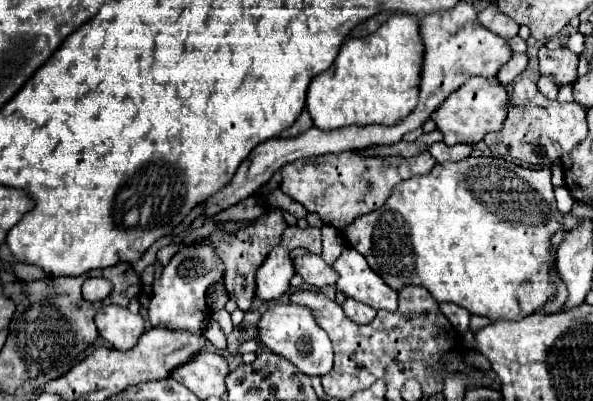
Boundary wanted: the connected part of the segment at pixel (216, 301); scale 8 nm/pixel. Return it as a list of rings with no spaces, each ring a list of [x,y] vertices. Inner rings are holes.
[[[222,282],[214,284],[214,286],[208,290],[208,306],[210,306],[210,310],[212,310],[212,312],[222,310],[226,302],[228,302],[228,292],[226,292],[224,284],[222,284]]]

